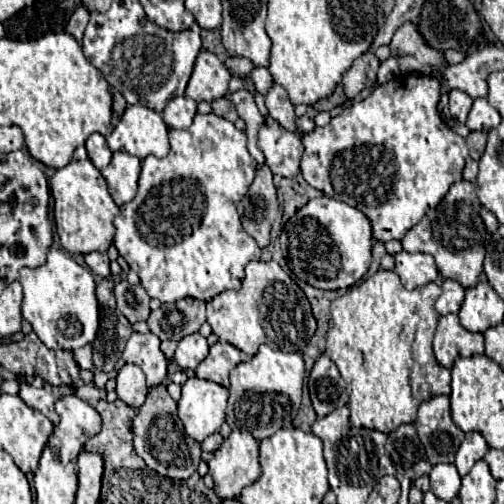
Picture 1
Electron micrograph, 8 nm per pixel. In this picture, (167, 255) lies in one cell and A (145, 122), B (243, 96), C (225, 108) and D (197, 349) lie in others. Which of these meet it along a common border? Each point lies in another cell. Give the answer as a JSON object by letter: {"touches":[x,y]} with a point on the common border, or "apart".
{"A":{"touches":[166,153]},"B":{"touches":[248,149]},"C":{"touches":[222,117]},"D":"apart"}

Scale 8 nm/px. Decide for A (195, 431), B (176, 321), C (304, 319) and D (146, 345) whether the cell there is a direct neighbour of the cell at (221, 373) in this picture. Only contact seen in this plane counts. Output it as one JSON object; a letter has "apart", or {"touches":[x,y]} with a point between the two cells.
{"A":{"touches":[209,380]},"B":"apart","C":{"touches":[233,345]},"D":"apart"}

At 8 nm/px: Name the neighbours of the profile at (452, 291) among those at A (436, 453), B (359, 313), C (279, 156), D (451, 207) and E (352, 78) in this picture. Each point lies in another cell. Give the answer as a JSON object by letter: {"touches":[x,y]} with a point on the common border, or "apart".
{"A":"apart","B":{"touches":[436,301]},"C":"apart","D":{"touches":[456,282]},"E":"apart"}

